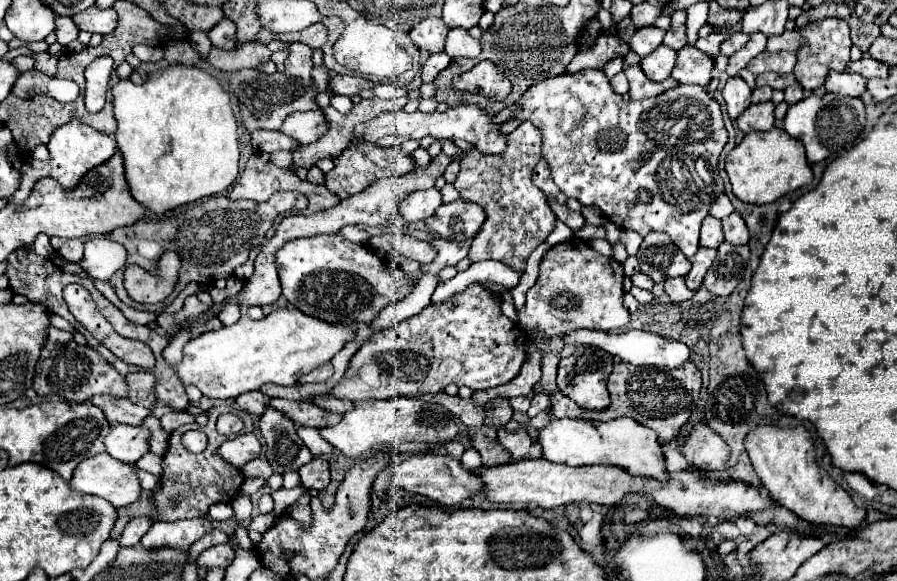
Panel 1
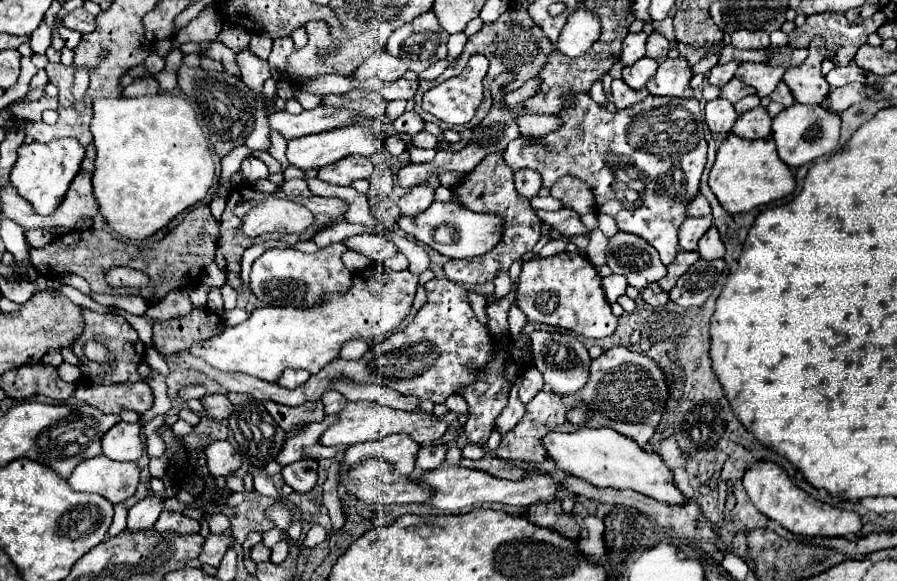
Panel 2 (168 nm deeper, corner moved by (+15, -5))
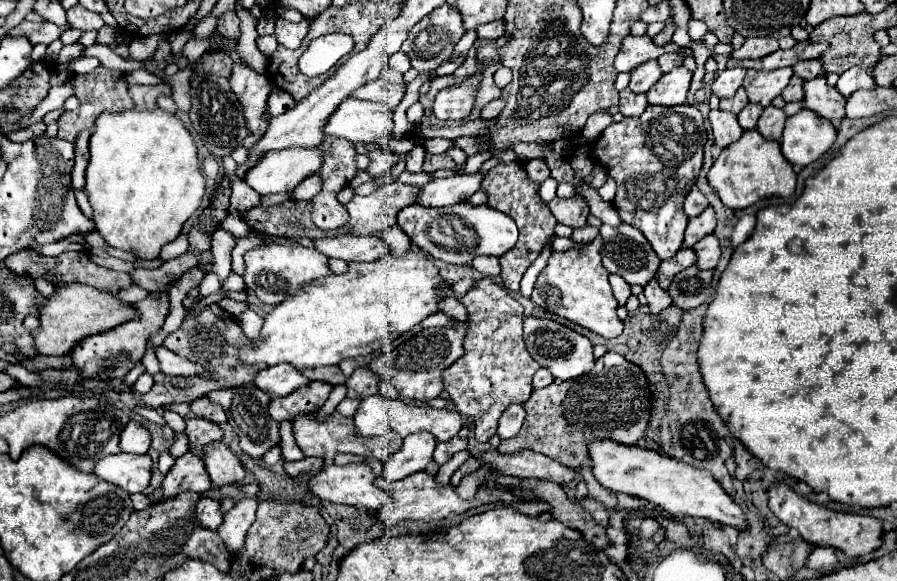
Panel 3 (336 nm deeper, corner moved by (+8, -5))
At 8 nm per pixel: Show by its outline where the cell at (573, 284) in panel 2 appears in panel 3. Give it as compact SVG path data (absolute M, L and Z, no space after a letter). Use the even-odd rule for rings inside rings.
M596 238L592 244L582 248L572 248L568 252L552 252L546 268L540 272L532 302L542 310L566 318L582 328L588 328L604 338L616 338L622 334L622 320L616 316L618 302L612 296L612 288L608 282L608 270L600 260L600 240Z

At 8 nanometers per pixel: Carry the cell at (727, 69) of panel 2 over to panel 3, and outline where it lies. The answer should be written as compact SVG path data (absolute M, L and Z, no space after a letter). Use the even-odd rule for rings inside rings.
M726 68L712 84L712 92L718 96L718 98L728 98L728 96L734 96L736 90L742 86L742 80L746 76L746 70L744 68Z

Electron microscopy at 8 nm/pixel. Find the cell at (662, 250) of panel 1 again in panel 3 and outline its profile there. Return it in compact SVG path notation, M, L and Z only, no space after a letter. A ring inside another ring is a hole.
M624 222L618 228L602 224L600 234L604 238L604 244L600 248L602 264L610 274L620 274L628 284L638 284L638 286L646 286L652 278L656 278L662 260L656 256L656 252L652 252L652 246L644 238L644 234L640 234L638 228Z

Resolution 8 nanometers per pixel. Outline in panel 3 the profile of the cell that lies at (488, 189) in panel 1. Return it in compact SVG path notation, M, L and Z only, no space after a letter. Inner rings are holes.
M500 162L496 164L482 180L482 188L488 196L488 206L496 208L504 214L508 214L520 230L520 238L516 242L516 246L512 250L508 250L504 256L500 256L500 264L502 264L502 282L508 290L518 290L520 288L520 280L526 272L526 268L538 258L542 246L546 244L548 236L554 234L554 226L556 226L556 218L552 216L550 208L538 198L538 184L532 184L526 176L526 170L520 162Z

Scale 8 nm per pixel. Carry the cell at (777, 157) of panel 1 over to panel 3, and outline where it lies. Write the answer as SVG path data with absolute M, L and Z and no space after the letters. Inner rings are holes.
M744 130L740 140L732 142L732 146L720 152L708 172L708 182L724 206L732 210L744 210L762 198L790 198L796 190L796 172L792 164L784 160L776 140L766 140L758 130Z

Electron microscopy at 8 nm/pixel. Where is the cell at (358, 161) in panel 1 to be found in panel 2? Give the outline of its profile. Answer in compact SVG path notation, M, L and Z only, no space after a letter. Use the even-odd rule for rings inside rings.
M345 156L333 164L319 170L319 180L339 186L349 186L353 180L369 180L373 174L373 164L365 156Z

